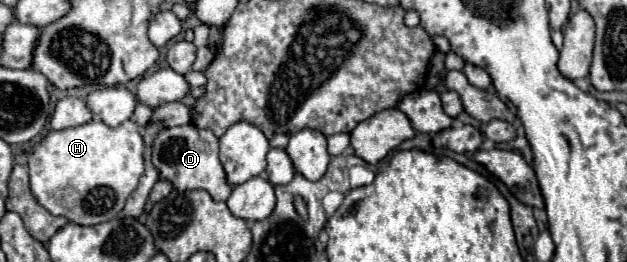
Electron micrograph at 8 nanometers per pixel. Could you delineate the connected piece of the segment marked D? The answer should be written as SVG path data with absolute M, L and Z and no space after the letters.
M194 124L162 128L150 148L152 164L160 172L160 180L172 180L172 188L186 190L206 190L212 200L226 200L232 192L232 186L226 182L224 168L218 160L218 138L210 130L200 130Z

